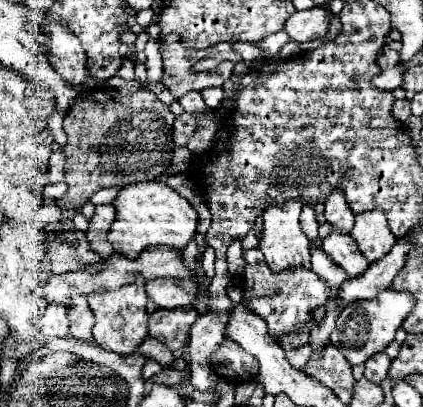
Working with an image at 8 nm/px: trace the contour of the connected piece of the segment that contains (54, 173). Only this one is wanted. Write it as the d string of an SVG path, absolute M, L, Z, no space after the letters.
M60 150L53 151L48 162L48 180L54 184L54 182L62 182L64 178L64 154Z

